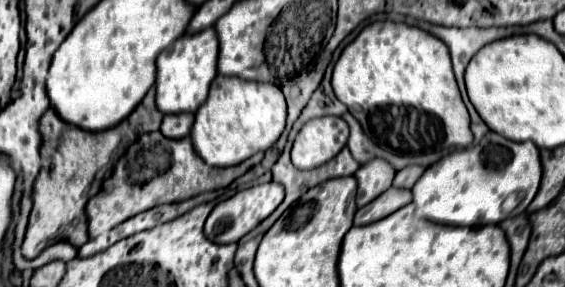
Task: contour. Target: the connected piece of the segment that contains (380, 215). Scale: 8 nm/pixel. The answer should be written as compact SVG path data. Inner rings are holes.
M391 187L383 195L379 195L379 199L375 199L375 203L369 203L367 207L357 209L357 213L355 213L355 225L361 227L361 225L375 223L379 219L385 219L391 213L395 213L397 209L405 207L407 203L411 203L411 191Z

